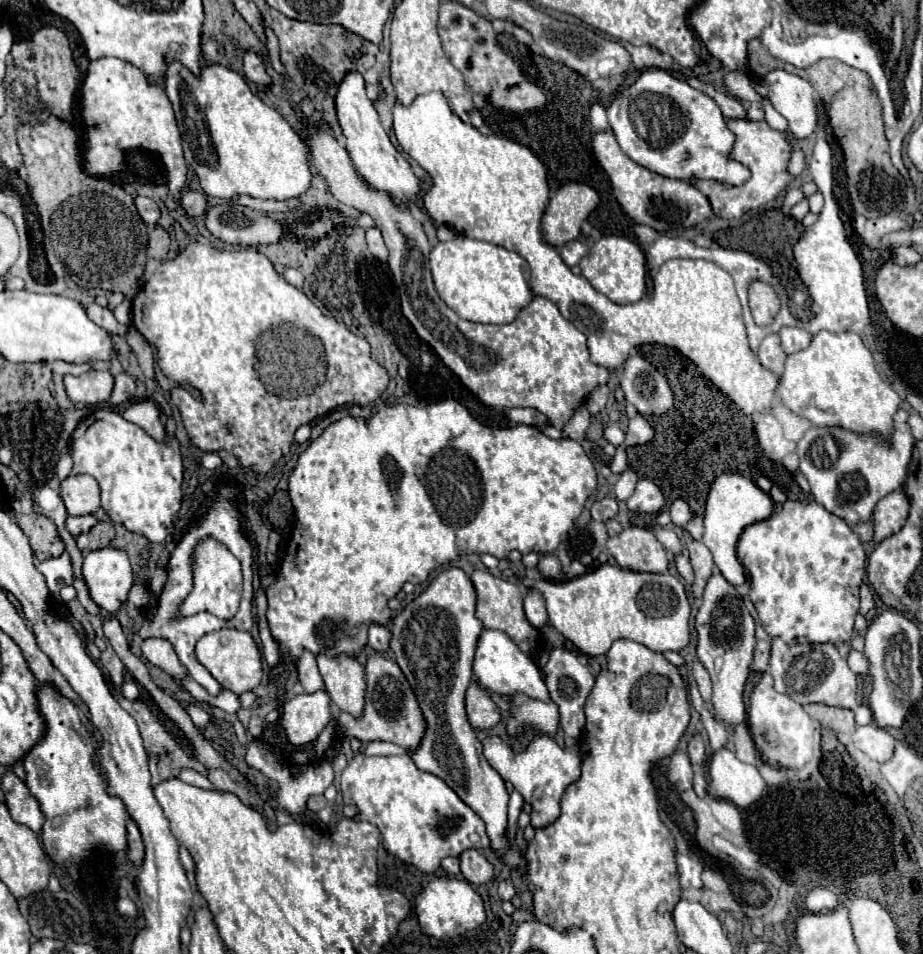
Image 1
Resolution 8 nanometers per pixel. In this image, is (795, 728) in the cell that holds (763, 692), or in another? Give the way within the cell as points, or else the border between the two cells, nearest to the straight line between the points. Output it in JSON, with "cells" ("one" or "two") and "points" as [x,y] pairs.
{"cells":"one","points":[[776,718]]}

